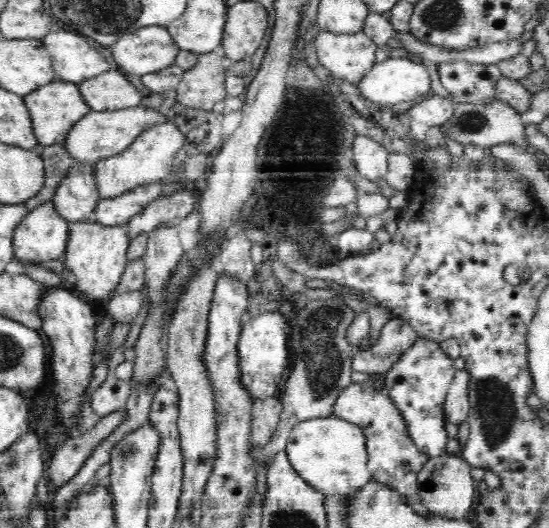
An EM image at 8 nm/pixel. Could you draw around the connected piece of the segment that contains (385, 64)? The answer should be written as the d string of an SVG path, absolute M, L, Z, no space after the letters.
M390 57L386 61L382 61L382 63L374 65L357 88L364 99L377 103L384 110L388 107L391 108L396 103L402 103L402 101L422 99L432 87L430 83L432 83L430 73L423 64L415 63L415 61L408 58L393 59Z

